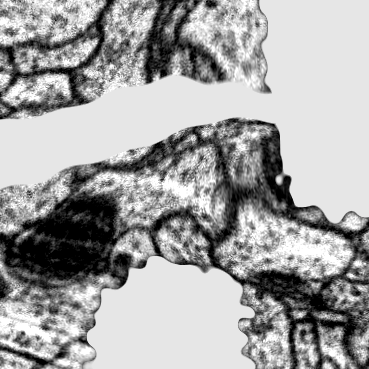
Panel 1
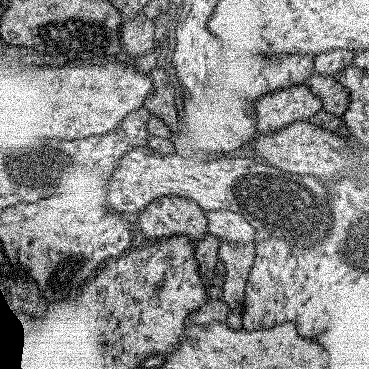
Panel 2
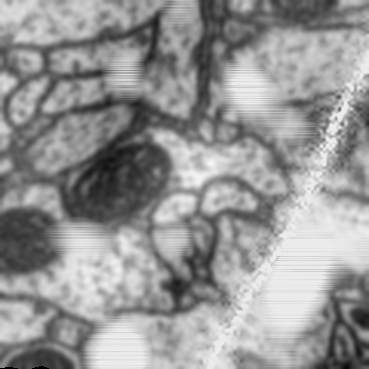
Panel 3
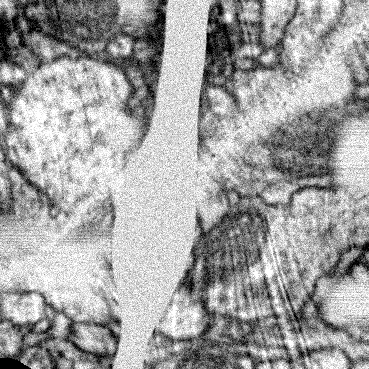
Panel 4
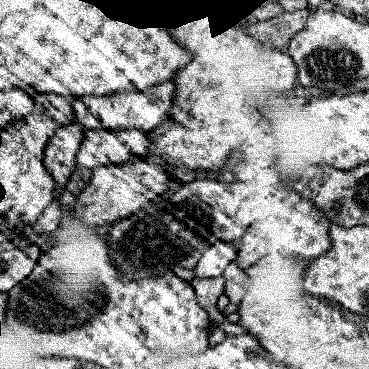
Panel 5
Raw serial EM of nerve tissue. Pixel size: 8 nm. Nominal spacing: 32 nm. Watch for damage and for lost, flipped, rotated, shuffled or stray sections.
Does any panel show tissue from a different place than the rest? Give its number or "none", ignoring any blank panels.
4

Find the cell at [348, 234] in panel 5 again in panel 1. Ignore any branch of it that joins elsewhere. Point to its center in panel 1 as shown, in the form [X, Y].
[292, 260]

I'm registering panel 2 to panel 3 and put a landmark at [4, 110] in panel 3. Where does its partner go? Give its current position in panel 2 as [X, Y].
[351, 101]

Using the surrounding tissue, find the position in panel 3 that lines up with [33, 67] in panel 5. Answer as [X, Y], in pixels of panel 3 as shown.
[14, 19]

